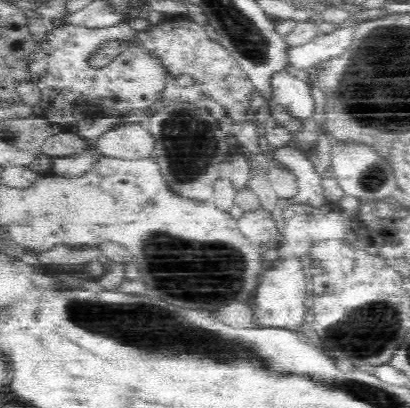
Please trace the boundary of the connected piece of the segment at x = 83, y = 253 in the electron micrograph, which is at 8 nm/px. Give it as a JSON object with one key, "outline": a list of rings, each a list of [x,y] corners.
{"outline":[[[55,245],[46,251],[38,252],[42,264],[83,264],[84,261],[102,259],[103,253],[98,246]]]}

